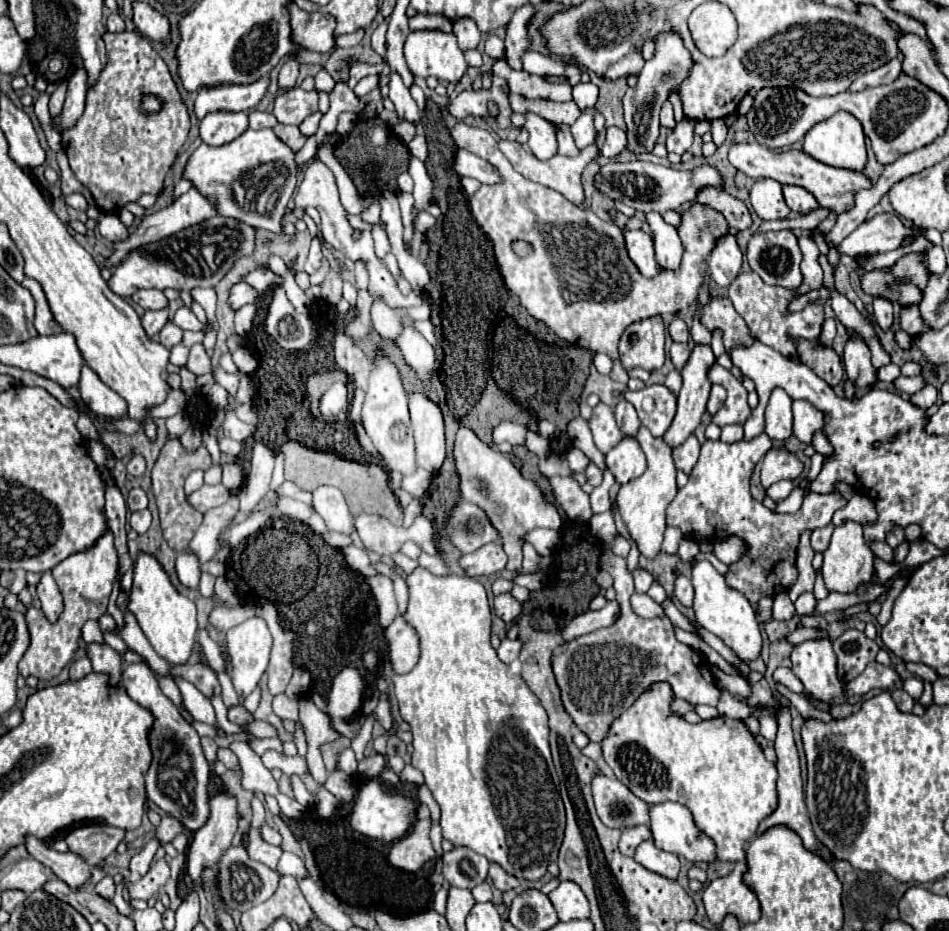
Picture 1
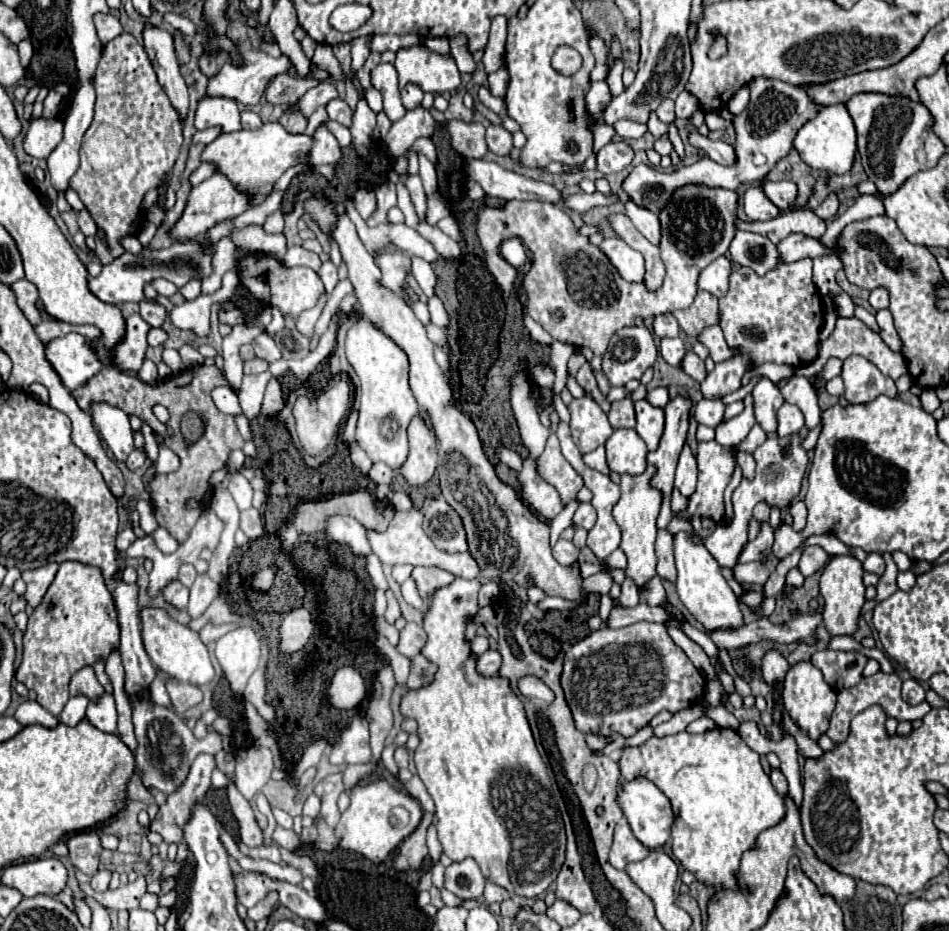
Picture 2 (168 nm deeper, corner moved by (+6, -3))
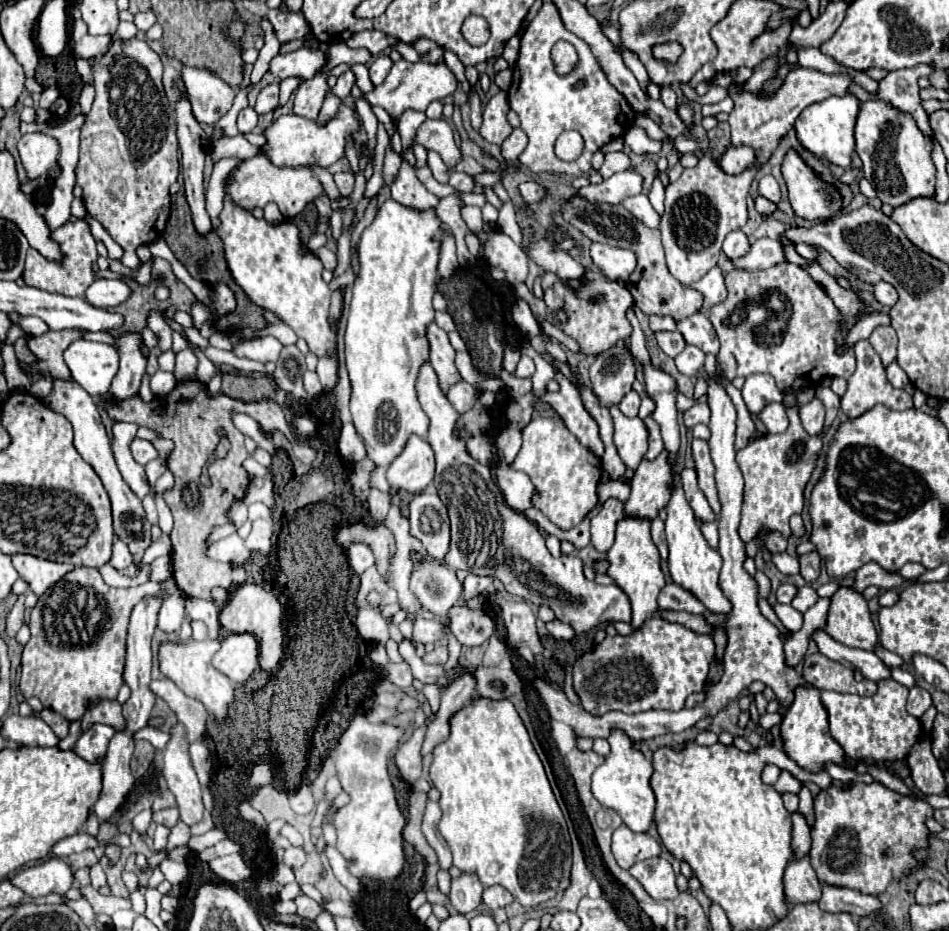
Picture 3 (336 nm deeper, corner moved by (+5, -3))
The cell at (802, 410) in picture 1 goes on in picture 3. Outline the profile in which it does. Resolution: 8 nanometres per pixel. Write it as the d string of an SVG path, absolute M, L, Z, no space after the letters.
M777 402L767 404L759 414L759 418L765 424L769 434L783 434L789 428L789 418L783 404L777 404Z

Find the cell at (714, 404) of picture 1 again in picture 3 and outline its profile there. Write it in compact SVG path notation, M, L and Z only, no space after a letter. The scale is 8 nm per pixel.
M783 262L779 266L771 266L767 270L755 270L755 272L735 268L725 276L725 284L729 296L711 308L709 318L721 342L717 362L727 380L733 380L739 368L743 368L743 376L765 372L775 378L777 386L783 392L787 392L803 386L813 386L815 382L819 384L825 376L849 378L853 374L855 370L853 348L845 356L839 356L835 346L835 334L841 326L851 328L857 318L841 316L833 300L827 296L827 292L809 276L809 272L803 266Z

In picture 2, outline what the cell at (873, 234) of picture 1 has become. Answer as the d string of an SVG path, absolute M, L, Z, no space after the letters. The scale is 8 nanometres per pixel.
M790 234L776 246L778 246L778 254L782 254L782 264L796 262L802 258L818 258L822 254L838 254L838 248L828 250L820 244L820 240L806 238L804 234Z

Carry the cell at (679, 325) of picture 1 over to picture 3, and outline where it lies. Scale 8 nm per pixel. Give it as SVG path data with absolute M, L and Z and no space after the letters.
M651 316L649 328L653 332L667 332L667 330L677 330L677 324L673 318L667 318L667 316Z

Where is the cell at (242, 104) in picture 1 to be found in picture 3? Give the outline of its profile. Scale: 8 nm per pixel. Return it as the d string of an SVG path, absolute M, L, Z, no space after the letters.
M321 44L319 50L309 50L309 48L299 48L289 54L277 54L269 62L269 72L277 78L287 78L287 76L301 76L301 78L311 78L315 72L325 64L323 52L327 44Z

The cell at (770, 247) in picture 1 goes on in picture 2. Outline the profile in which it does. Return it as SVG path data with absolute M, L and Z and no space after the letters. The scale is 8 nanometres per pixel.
M736 230L734 240L730 244L730 258L740 266L748 266L756 270L756 274L764 276L768 270L778 266L778 250L766 236Z

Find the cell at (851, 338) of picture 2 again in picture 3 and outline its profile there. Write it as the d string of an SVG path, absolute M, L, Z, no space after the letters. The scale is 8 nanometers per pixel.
M893 360L893 362L887 366L887 378L889 378L889 382L891 382L895 388L905 388L905 384L909 384L907 374L899 368L897 360Z

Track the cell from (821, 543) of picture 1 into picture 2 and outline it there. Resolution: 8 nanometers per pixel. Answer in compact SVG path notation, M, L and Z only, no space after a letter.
M808 546L802 552L802 558L798 562L798 570L802 572L802 576L812 576L820 568L824 568L826 560L828 560L828 554L820 546Z

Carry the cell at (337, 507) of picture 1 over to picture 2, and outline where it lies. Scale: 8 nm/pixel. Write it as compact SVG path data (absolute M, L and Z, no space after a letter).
M350 516L328 518L326 534L338 544L346 544L354 556L366 556L372 552L364 526Z

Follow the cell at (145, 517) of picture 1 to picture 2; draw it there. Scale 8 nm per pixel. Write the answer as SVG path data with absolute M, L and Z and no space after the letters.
M126 528L126 530L122 530L122 532L118 534L118 538L116 538L116 548L118 548L120 552L126 552L126 548L128 548L134 540L136 540L136 536L134 536L132 528Z

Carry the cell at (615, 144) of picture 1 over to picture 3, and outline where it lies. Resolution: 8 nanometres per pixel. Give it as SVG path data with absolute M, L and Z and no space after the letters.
M611 152L611 154L605 154L605 162L603 162L599 172L601 172L603 178L609 178L615 172L623 172L623 170L629 170L629 168L631 168L631 160L625 152Z

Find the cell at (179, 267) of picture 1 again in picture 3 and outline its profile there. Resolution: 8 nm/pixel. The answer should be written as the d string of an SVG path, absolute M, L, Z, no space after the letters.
M95 278L93 284L85 292L85 298L89 304L97 308L111 308L111 306L119 306L125 300L129 300L131 292L133 290L123 280Z

